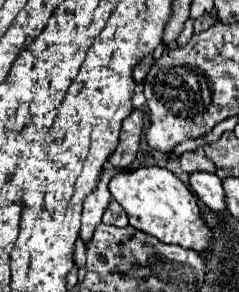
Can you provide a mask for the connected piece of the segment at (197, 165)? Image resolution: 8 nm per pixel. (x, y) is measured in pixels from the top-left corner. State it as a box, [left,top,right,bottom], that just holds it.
[180,151,216,173]

